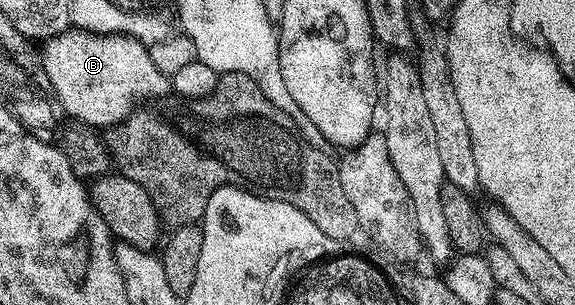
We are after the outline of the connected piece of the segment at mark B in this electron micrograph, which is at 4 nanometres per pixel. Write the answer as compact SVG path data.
M61 32L41 45L40 63L48 76L57 107L65 115L67 112L71 121L89 125L94 130L109 129L132 112L139 102L165 97L162 95L172 88L171 77L153 64L149 47L123 34Z

